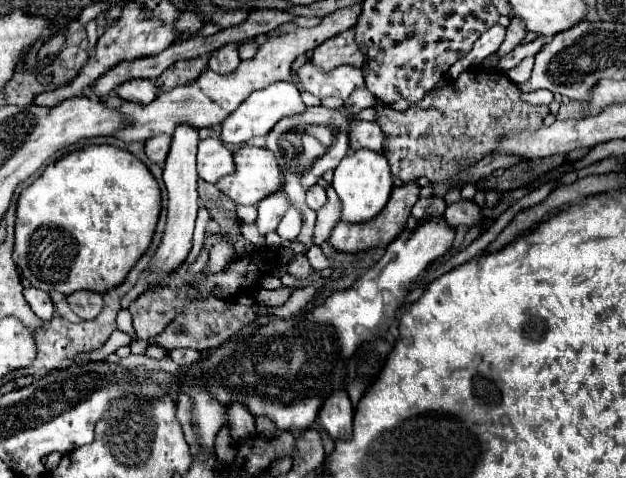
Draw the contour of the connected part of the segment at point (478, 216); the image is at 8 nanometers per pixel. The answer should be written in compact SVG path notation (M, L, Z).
M470 199L470 201L458 201L458 203L448 205L446 213L444 213L444 219L452 227L458 227L458 225L474 227L482 221L482 213L480 213L480 207Z

